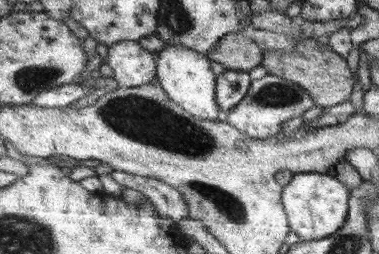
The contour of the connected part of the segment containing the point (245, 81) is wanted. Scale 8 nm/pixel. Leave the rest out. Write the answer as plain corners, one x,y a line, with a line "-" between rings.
226,69
217,77
217,102
221,109
220,120
226,122
228,113
232,111
248,95
252,77
246,71

